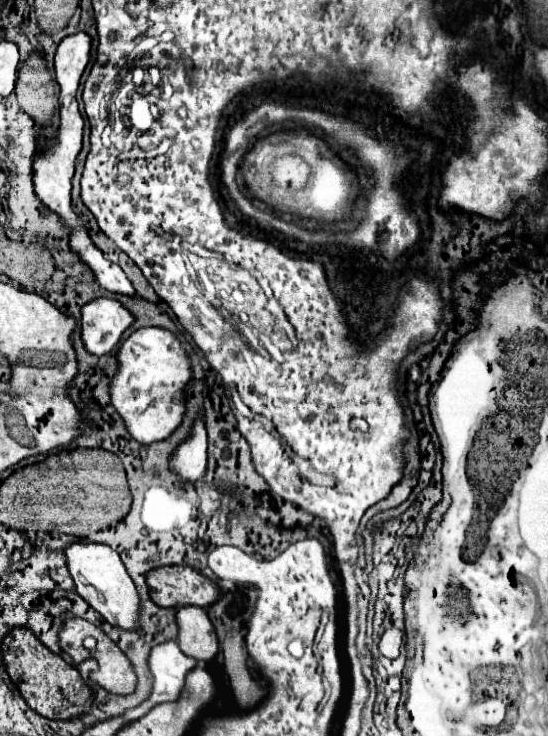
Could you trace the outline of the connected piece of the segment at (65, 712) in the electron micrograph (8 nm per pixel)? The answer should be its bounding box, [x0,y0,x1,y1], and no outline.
[2,627,92,719]

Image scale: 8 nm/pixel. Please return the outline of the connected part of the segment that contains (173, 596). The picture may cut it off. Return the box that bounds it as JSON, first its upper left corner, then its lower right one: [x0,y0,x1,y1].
[146,565,220,607]

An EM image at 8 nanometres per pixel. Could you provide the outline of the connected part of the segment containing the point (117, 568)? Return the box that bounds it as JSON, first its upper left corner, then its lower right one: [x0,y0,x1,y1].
[64,541,140,629]

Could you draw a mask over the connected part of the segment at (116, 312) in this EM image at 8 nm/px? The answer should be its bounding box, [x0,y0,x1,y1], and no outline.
[82,297,134,355]

